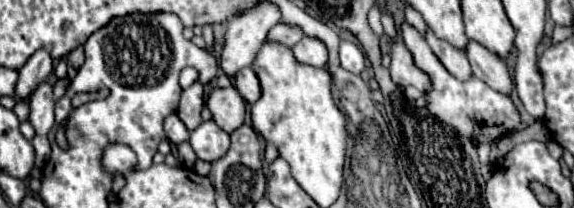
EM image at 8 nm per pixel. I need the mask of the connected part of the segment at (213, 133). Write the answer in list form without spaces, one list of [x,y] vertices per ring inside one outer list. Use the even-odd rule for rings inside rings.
[[[204,121],[198,129],[192,131],[190,145],[198,159],[212,163],[214,159],[226,155],[230,147],[230,135],[222,131],[214,121]]]

